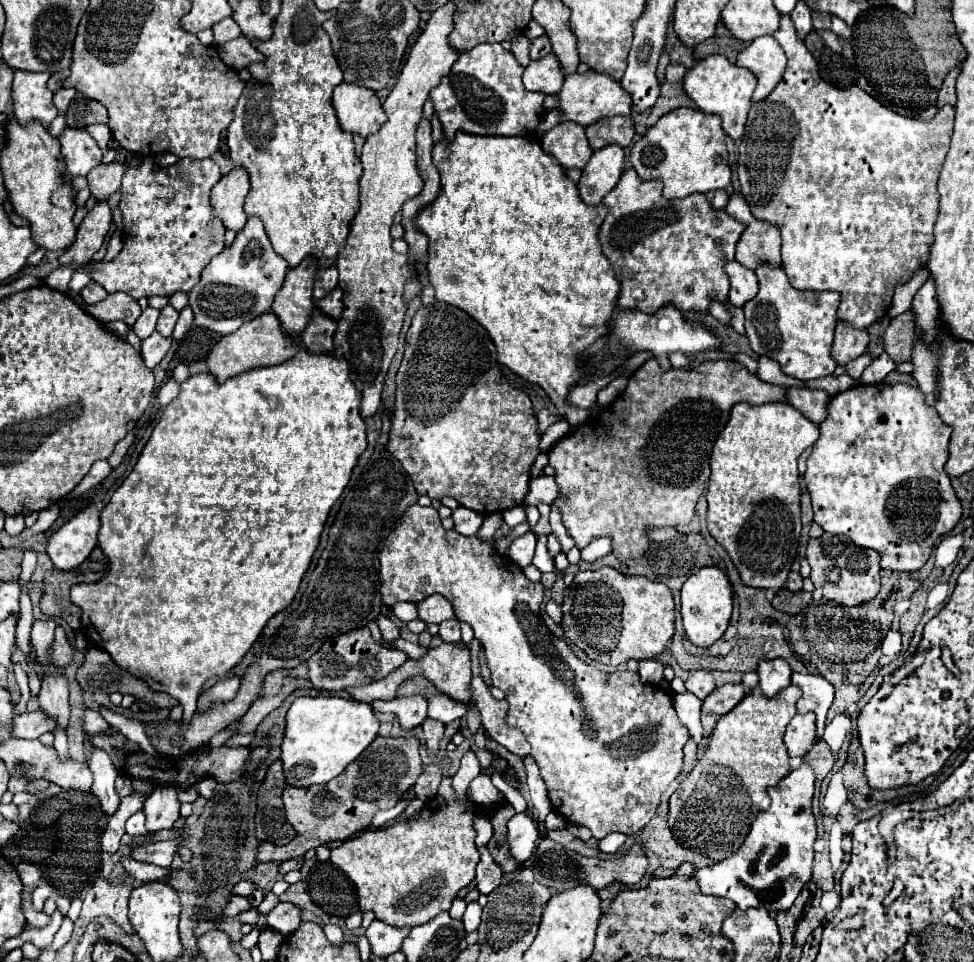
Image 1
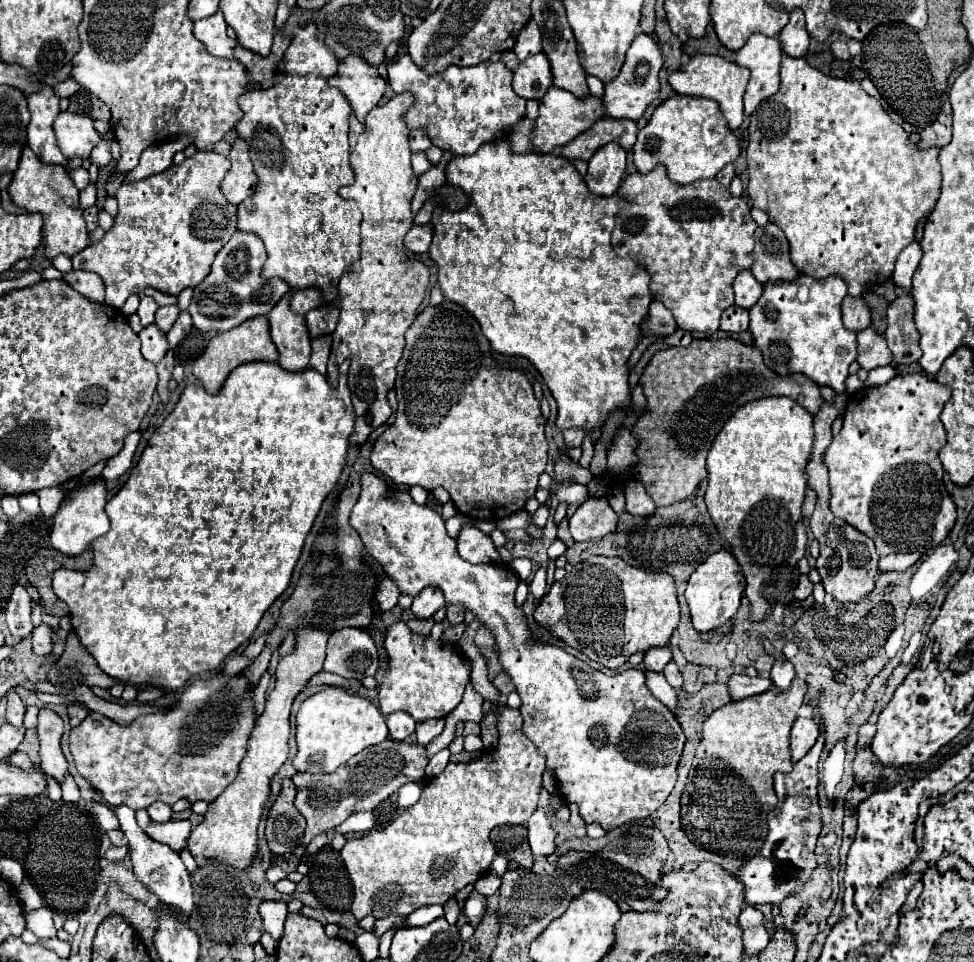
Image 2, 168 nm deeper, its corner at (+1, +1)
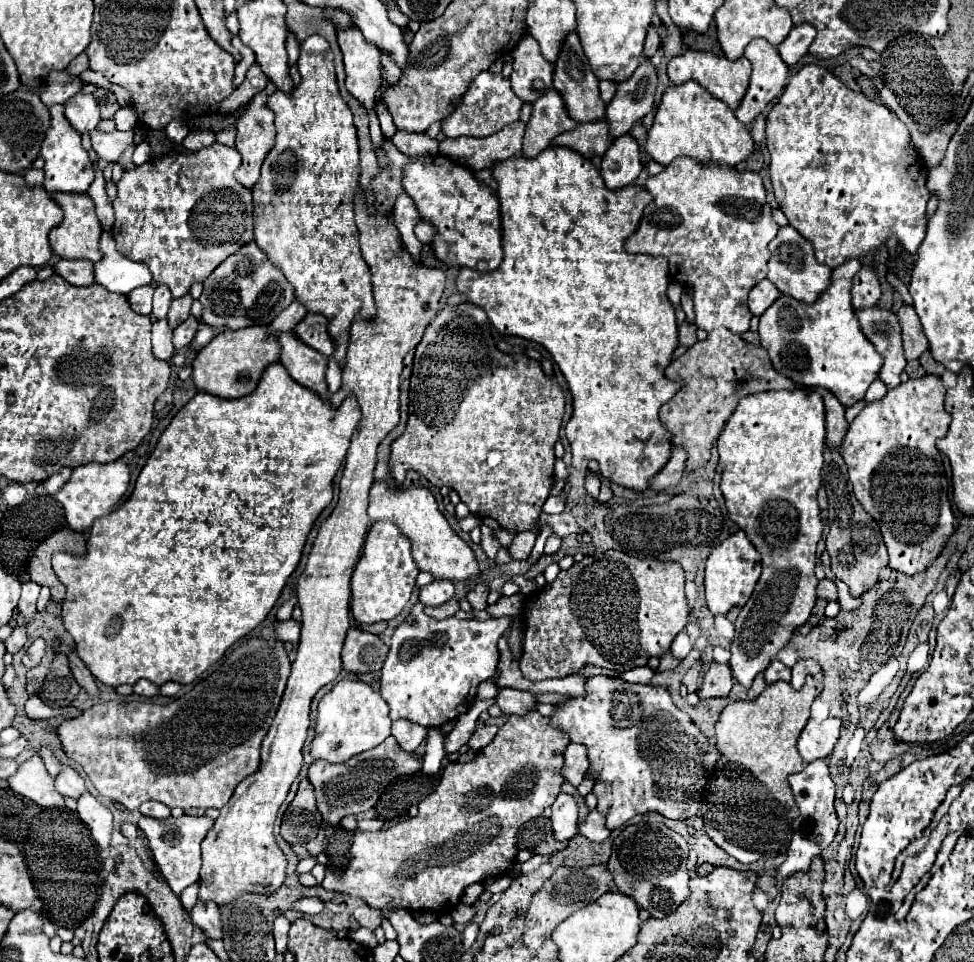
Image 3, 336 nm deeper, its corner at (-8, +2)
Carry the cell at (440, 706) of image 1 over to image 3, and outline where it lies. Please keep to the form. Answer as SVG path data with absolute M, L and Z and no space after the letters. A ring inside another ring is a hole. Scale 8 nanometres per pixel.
M422 605L412 607L410 617L396 627L390 653L380 671L380 693L390 707L390 717L440 727L466 713L476 699L478 685L496 671L496 643L510 623L510 617L488 621L434 619L424 613Z

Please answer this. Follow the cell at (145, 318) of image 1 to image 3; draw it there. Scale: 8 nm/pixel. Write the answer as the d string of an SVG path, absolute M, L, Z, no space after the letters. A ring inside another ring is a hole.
M158 285L156 291L154 291L154 309L152 313L162 319L168 315L168 309L170 309L170 301L172 301L172 295L170 295L170 289L166 285Z

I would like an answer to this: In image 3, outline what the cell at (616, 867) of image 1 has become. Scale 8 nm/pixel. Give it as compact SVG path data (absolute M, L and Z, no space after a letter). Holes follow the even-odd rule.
M638 823L624 827L622 833L614 839L614 851L608 861L608 869L622 893L634 897L634 901L652 917L664 919L690 897L690 875L686 861L688 843L682 835L668 829L664 823Z

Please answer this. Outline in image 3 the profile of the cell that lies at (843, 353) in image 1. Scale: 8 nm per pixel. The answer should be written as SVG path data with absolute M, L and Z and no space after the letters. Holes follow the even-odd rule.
M862 265L862 269L852 279L852 305L854 309L874 307L880 299L880 283L874 267Z

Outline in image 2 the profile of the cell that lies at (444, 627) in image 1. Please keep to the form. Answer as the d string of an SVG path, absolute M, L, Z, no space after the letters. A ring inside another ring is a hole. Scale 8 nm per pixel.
M447 606L447 622L451 626L459 626L463 622L463 616L465 616L465 610L461 610L461 606Z

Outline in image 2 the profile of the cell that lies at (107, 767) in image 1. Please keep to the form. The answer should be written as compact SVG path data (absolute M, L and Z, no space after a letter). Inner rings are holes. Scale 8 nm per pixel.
M117 804L117 806L111 806L111 810L113 810L113 814L117 816L119 826L121 826L121 830L125 832L125 836L127 836L127 840L129 840L131 866L133 866L133 872L135 872L137 880L139 880L147 890L151 890L153 894L157 894L161 902L171 904L171 906L177 906L183 914L189 916L191 910L193 910L193 892L191 892L189 872L187 872L185 864L181 862L179 854L177 854L175 850L171 850L169 846L151 840L151 838L137 826L137 822L135 822L135 810L131 810L129 806Z

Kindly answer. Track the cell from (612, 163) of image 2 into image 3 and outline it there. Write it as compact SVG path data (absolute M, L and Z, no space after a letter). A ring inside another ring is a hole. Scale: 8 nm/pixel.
M628 133L618 137L602 157L600 173L608 189L630 185L642 171L642 153L638 141Z

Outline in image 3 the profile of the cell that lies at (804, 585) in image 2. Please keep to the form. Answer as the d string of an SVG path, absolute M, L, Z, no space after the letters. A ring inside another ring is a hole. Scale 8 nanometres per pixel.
M824 579L818 583L818 597L824 597L828 601L838 601L838 589L836 583L830 579Z

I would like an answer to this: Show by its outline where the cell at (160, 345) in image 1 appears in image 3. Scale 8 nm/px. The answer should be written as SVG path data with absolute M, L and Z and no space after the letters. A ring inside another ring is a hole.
M166 319L154 321L154 325L152 325L152 345L154 345L154 355L162 361L168 361L174 355L172 329L168 327Z

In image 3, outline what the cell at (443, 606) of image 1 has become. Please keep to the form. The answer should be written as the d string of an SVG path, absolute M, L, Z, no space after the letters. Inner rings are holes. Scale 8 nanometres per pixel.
M446 579L434 581L420 589L420 601L428 607L438 607L452 597L454 597L454 585L452 585L452 581L446 581Z

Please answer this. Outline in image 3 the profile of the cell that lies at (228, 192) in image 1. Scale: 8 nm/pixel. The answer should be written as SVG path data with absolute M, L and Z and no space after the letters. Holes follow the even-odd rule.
M272 83L266 85L264 91L260 91L252 101L250 105L240 113L238 121L236 121L236 129L238 129L238 135L236 135L236 149L238 153L242 155L242 165L240 169L236 171L236 179L246 185L248 189L252 189L256 185L256 181L260 179L260 167L262 167L262 161L264 157L268 155L270 147L274 145L274 137L276 137L276 129L274 129L274 113L266 107L266 101L268 97L276 91L276 87Z

